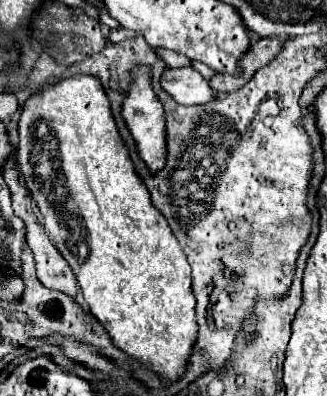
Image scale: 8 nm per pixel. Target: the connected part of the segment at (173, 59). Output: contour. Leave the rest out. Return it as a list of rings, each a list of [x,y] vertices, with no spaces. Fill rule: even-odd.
[[[155,48],[155,54],[159,58],[165,60],[165,64],[169,68],[181,68],[181,66],[191,66],[191,60],[183,54],[177,54],[177,52],[171,52],[171,50],[165,50],[165,48]]]

